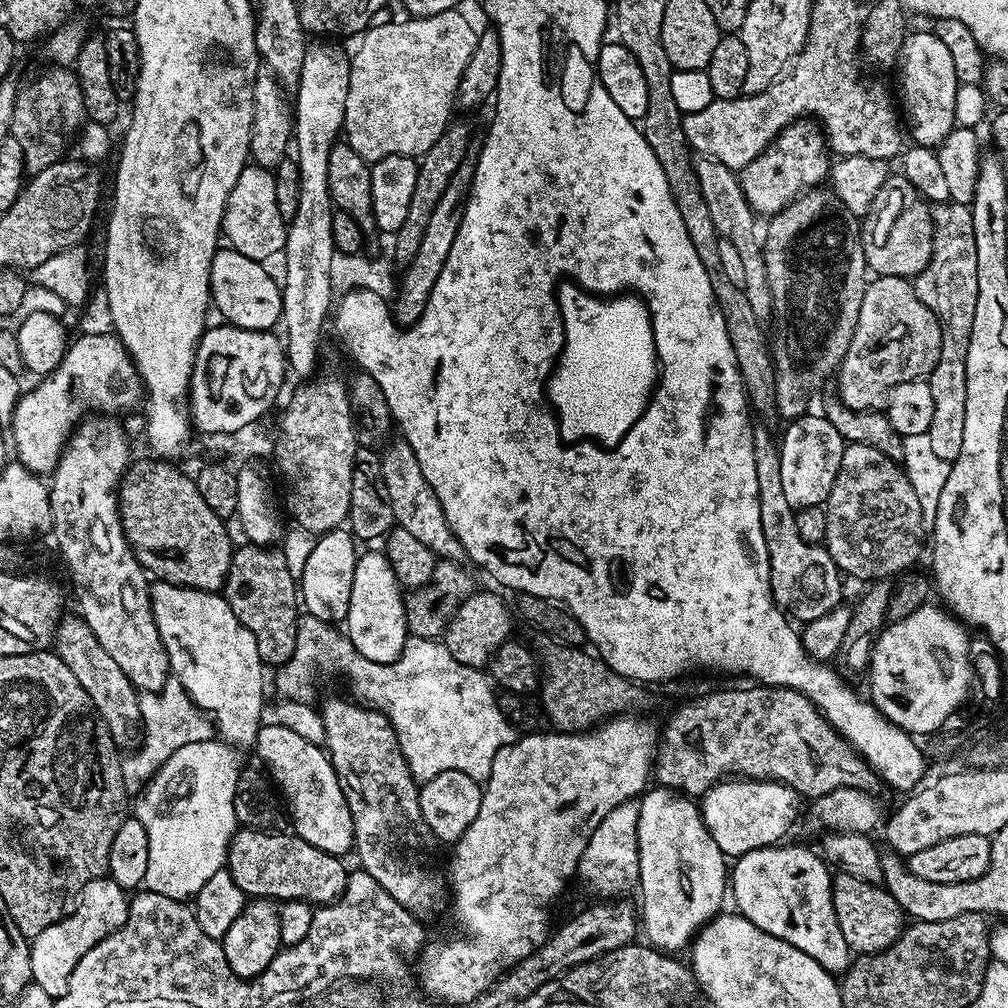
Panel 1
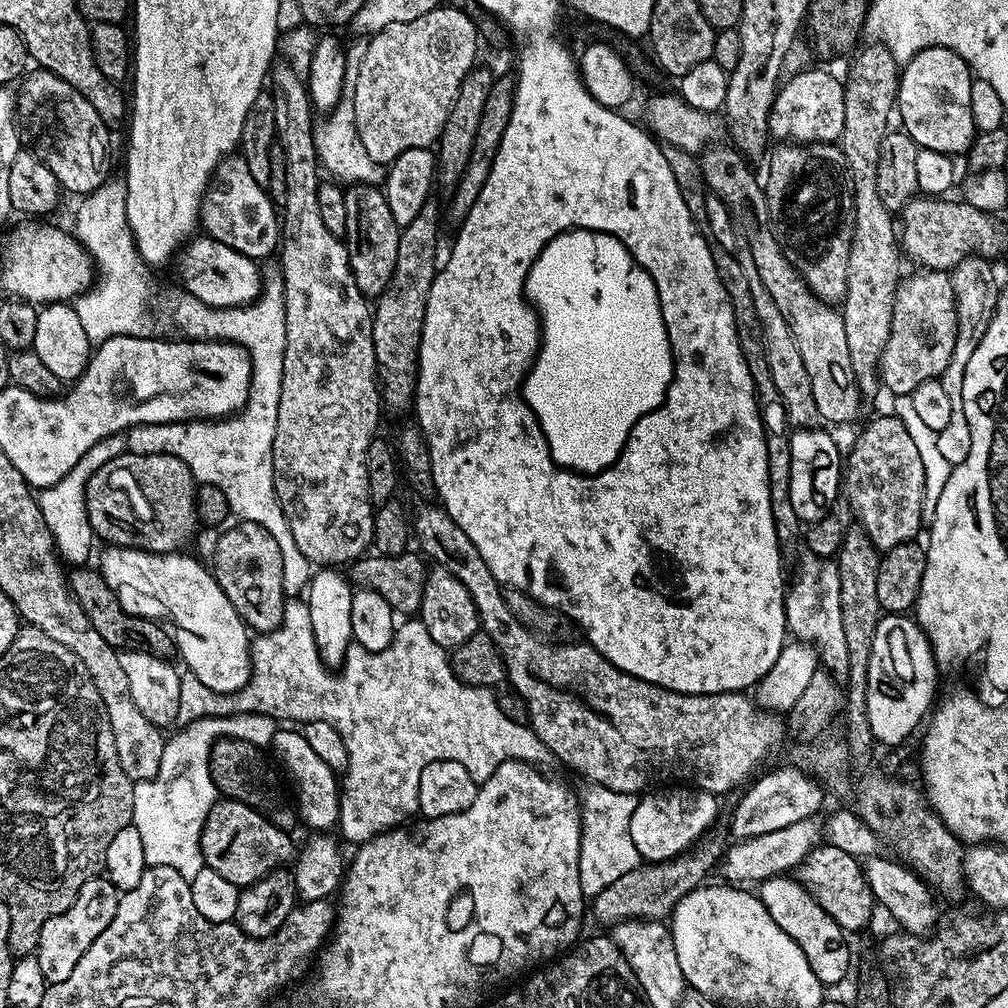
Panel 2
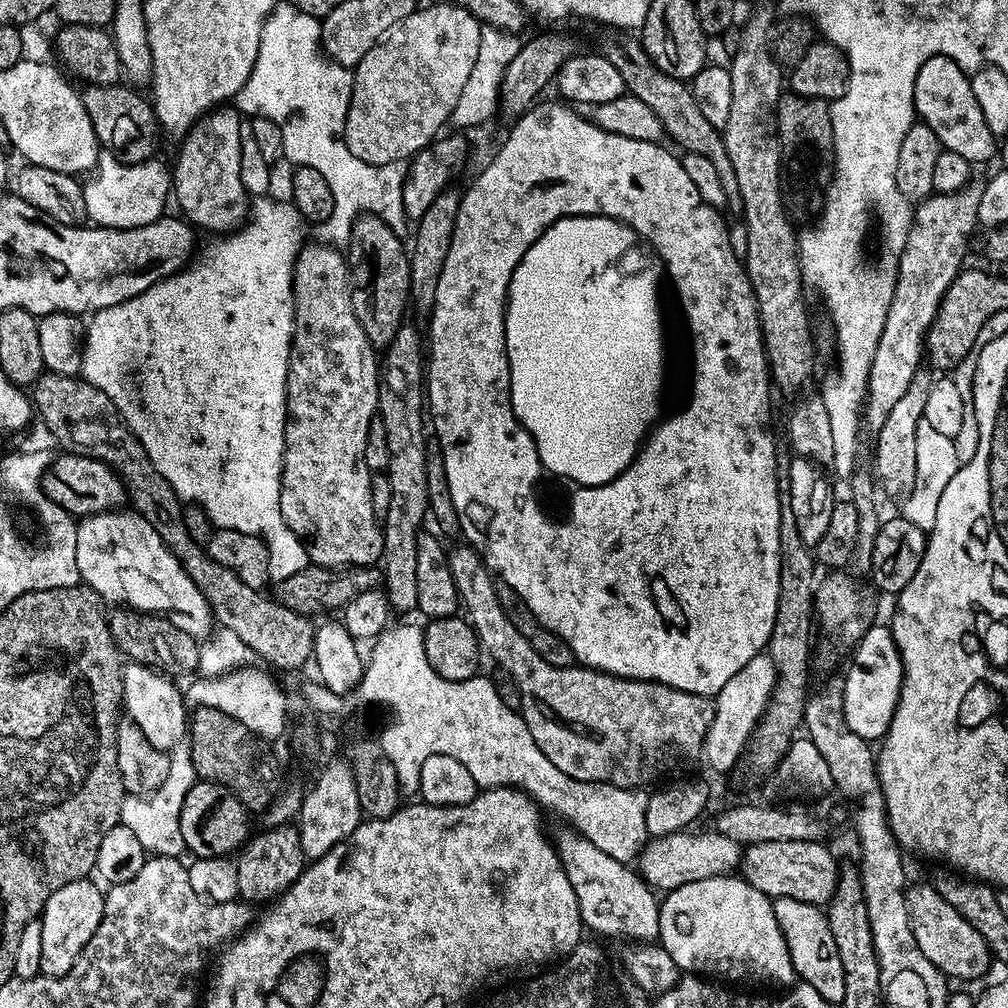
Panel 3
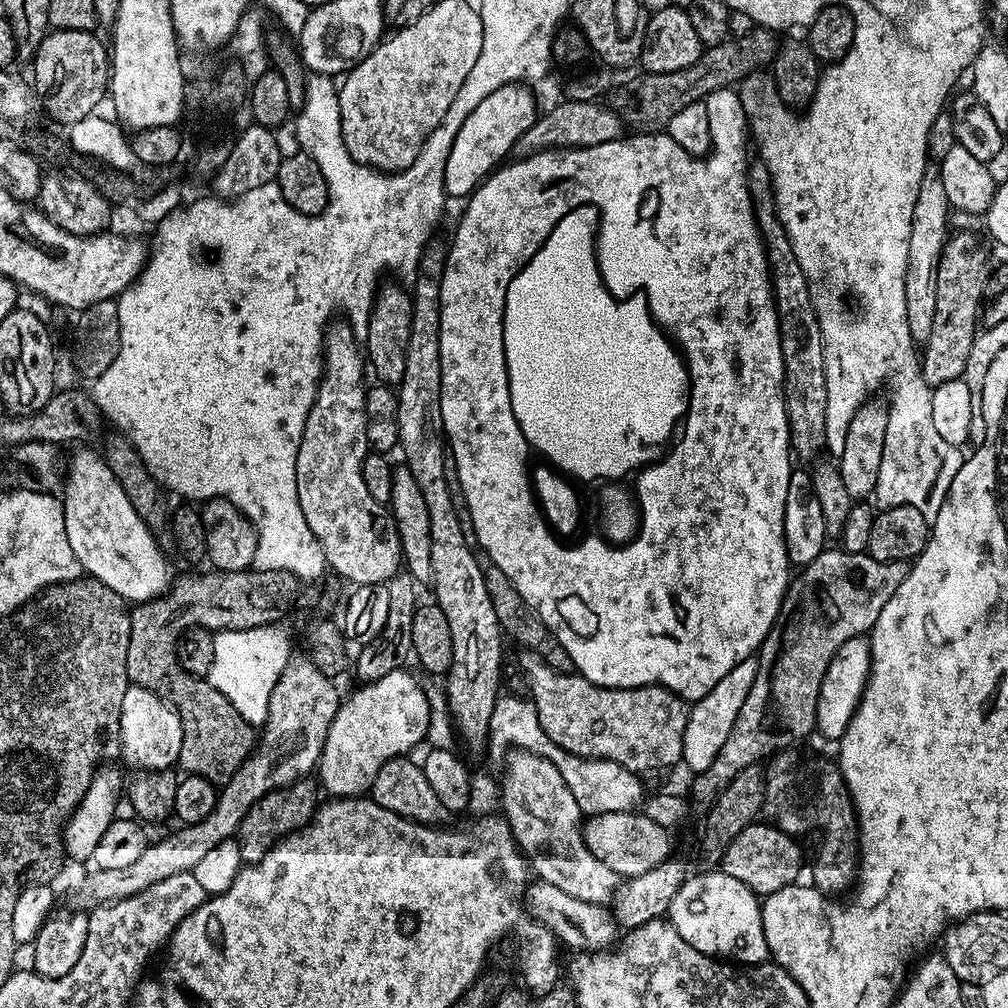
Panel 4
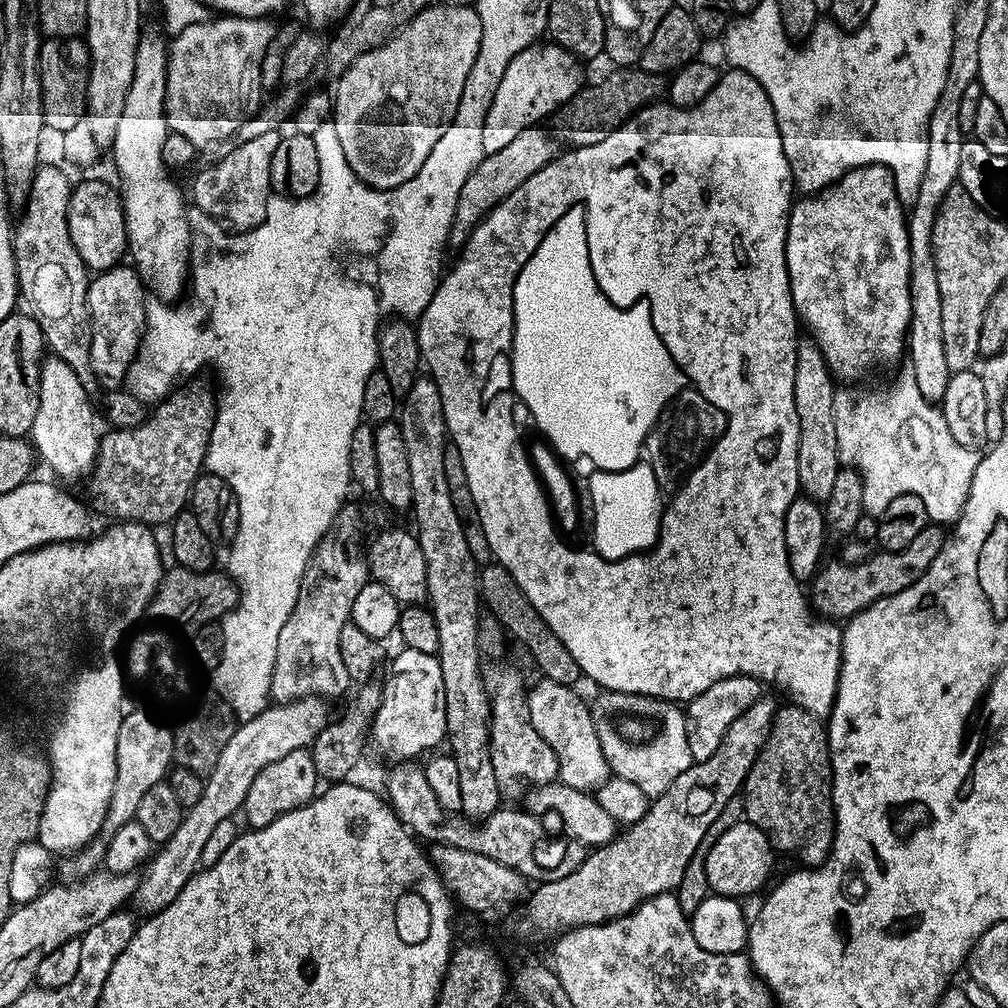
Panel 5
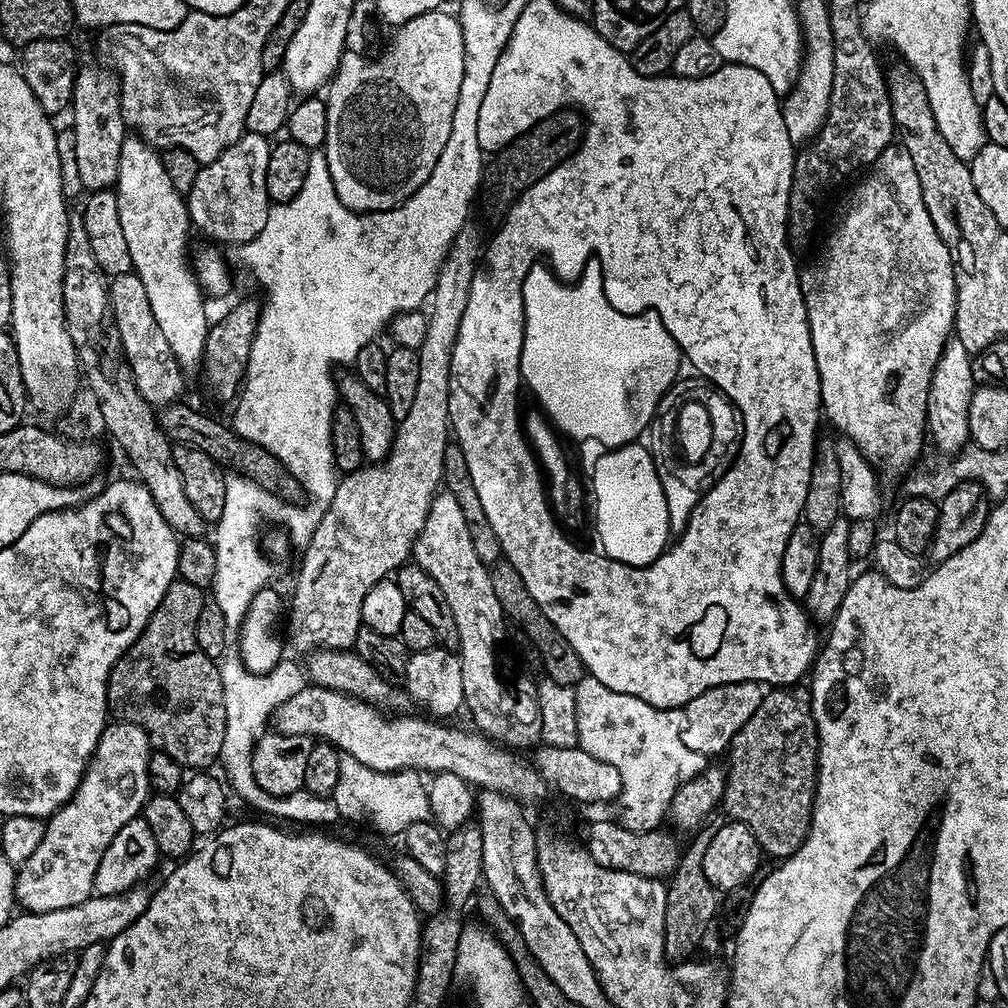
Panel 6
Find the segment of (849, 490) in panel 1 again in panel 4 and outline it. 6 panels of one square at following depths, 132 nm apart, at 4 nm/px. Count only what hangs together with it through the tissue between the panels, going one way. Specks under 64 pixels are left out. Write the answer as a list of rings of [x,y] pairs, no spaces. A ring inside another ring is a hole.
[[[953,231],[944,246],[944,253],[940,255],[934,326],[930,326],[930,338],[922,346],[921,373],[932,389],[942,382],[959,380],[964,375],[970,348],[978,333],[989,271],[988,252],[980,245],[979,238],[972,232]]]

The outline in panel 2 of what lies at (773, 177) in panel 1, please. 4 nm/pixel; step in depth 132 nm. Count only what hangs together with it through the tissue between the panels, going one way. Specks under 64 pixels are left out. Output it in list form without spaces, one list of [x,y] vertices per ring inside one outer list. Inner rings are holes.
[[[809,66],[803,72],[789,75],[779,85],[772,103],[772,112],[768,116],[769,137],[773,141],[791,142],[796,146],[839,141],[846,122],[845,109],[844,85],[841,77],[831,76],[820,68]]]

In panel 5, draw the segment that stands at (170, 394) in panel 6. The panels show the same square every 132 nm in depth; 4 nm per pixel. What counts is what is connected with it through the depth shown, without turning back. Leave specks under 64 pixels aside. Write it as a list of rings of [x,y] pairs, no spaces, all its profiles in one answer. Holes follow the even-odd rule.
[[[121,262],[115,268],[97,272],[88,281],[88,319],[92,325],[90,362],[104,390],[116,390],[125,383],[128,368],[141,351],[146,327],[146,284],[135,267],[126,265]]]

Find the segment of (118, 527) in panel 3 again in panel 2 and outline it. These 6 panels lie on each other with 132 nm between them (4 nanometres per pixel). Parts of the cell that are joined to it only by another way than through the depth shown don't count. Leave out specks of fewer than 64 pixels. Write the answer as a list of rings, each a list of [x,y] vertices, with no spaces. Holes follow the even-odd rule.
[[[105,547],[100,556],[98,571],[115,592],[122,610],[131,616],[145,616],[164,625],[166,634],[172,639],[175,651],[184,659],[184,668],[192,672],[202,682],[210,686],[217,694],[238,692],[246,687],[252,677],[252,649],[250,647],[250,629],[243,618],[234,610],[230,598],[218,586],[216,577],[207,567],[204,568],[192,556],[180,552],[147,552],[141,548]]]

